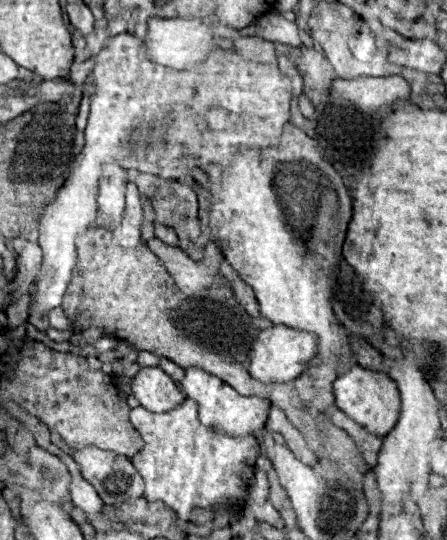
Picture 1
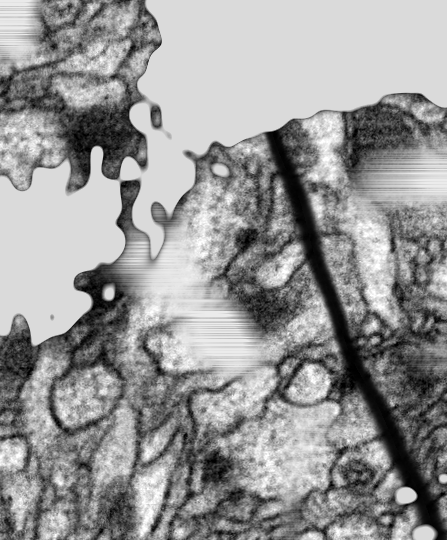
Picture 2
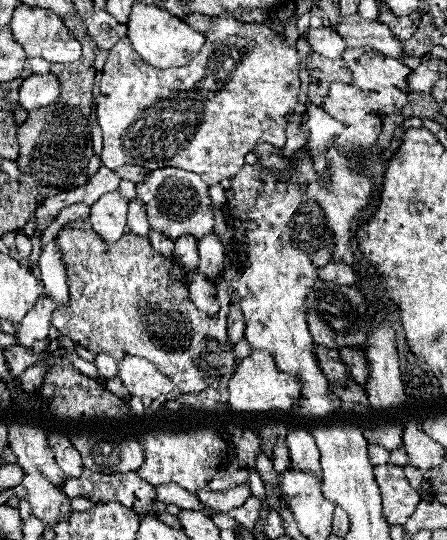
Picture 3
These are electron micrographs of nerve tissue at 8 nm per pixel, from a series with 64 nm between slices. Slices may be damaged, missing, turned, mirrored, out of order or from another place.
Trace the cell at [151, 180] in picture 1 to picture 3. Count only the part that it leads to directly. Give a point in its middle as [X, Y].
[136, 174]

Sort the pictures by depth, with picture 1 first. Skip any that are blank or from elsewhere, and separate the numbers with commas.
1, 2, 3

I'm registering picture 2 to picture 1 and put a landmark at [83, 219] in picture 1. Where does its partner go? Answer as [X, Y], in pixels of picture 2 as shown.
[342, 226]

